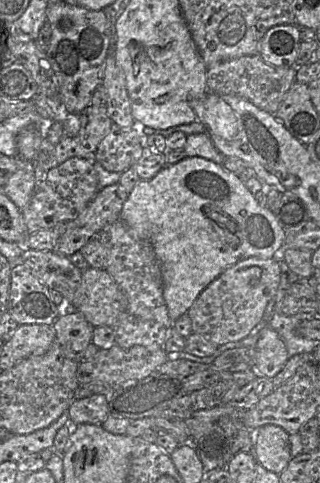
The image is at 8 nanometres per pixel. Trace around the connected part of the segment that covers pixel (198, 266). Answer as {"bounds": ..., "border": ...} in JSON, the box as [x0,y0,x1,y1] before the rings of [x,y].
{"bounds":[120,156,285,322],"border":[[[198,156],[186,157],[173,165],[166,165],[153,178],[139,180],[123,204],[120,220],[125,222],[134,238],[146,240],[151,244],[161,267],[163,298],[166,303],[168,315],[173,322],[181,315],[187,313],[203,289],[226,268],[246,257],[258,257],[262,259],[273,258],[277,250],[284,245],[285,240],[285,230],[279,224],[274,213],[268,208],[259,205],[238,175],[225,169],[223,165],[216,164]]]}

